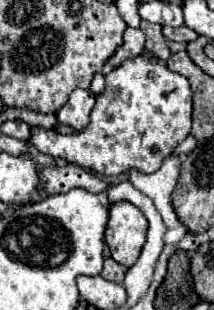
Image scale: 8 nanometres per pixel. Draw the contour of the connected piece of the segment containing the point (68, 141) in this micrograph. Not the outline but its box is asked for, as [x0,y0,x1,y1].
[31,52,191,174]

